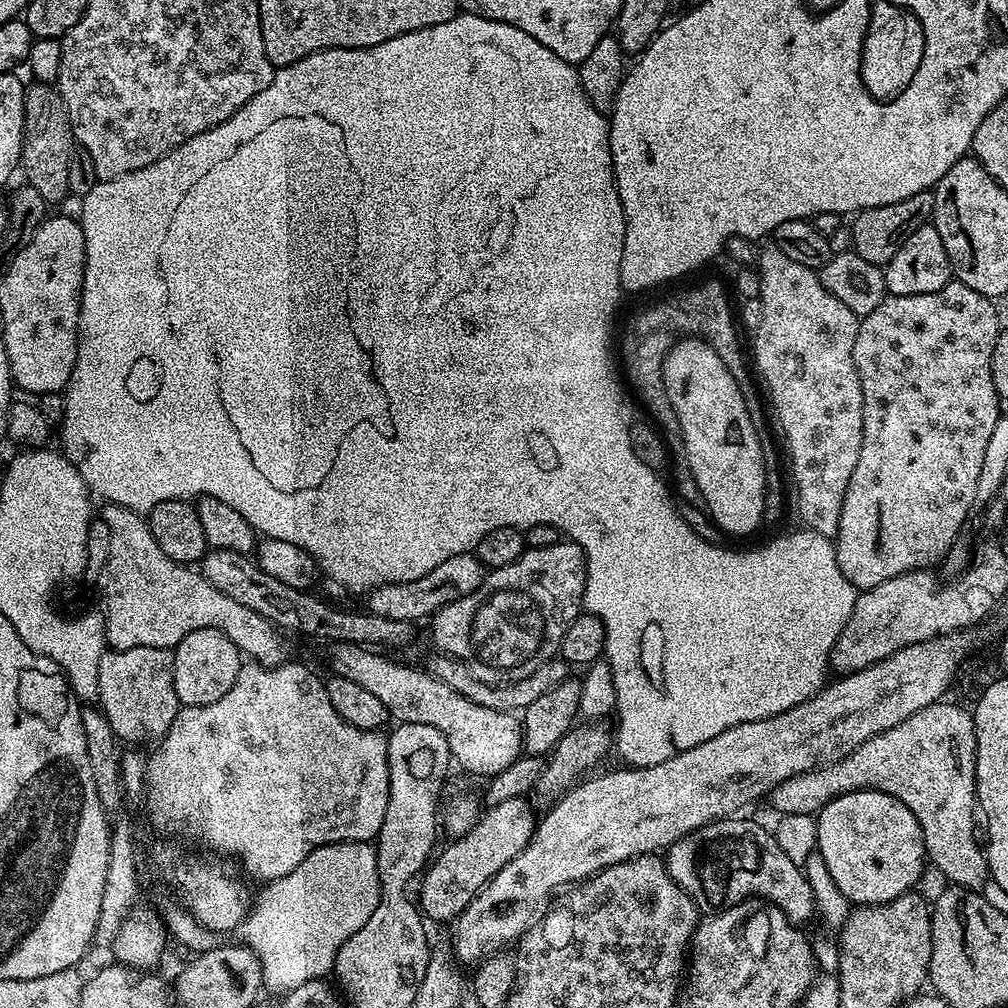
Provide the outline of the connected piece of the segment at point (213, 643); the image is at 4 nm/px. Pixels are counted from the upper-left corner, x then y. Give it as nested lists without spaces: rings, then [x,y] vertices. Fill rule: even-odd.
[[[199,628],[182,642],[178,642],[172,654],[174,662],[174,690],[176,697],[184,706],[206,706],[210,702],[218,702],[230,686],[234,686],[234,678],[238,678],[238,670],[242,663],[242,653],[226,634],[213,628]]]

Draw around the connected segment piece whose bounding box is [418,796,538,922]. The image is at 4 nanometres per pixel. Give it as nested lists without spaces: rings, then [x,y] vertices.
[[[518,796],[491,805],[465,836],[455,837],[448,842],[452,844],[446,845],[444,849],[441,847],[435,853],[419,881],[418,907],[429,921],[455,921],[466,910],[466,906],[470,906],[481,888],[485,888],[492,881],[494,874],[498,874],[498,870],[502,870],[506,862],[522,854],[538,823],[538,816],[532,813],[528,802],[525,797]]]

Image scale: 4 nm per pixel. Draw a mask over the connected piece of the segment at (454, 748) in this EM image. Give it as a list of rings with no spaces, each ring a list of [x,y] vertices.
[[[332,644],[329,647],[328,664],[337,676],[351,678],[374,694],[382,702],[393,721],[402,724],[434,726],[450,750],[452,760],[460,763],[476,776],[491,778],[497,776],[506,766],[520,759],[524,747],[522,724],[513,713],[490,710],[490,706],[478,706],[462,694],[450,690],[431,671],[411,668],[391,660],[380,650],[373,650],[363,644]]]

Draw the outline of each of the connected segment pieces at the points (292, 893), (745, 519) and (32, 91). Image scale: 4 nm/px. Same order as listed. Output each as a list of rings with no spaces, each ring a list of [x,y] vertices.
[[[371,843],[327,844],[315,848],[295,870],[290,870],[286,878],[267,881],[260,893],[255,893],[248,914],[238,929],[239,943],[256,955],[264,975],[263,987],[272,992],[287,994],[311,980],[328,975],[336,967],[336,955],[340,947],[374,914],[374,906],[380,901],[380,879],[378,878],[378,858]]]
[[[681,338],[671,345],[664,356],[663,378],[670,405],[677,414],[688,468],[696,472],[692,478],[696,481],[696,488],[700,491],[713,522],[732,536],[750,535],[756,527],[764,524],[763,503],[768,494],[768,467],[764,465],[756,421],[750,418],[740,383],[736,381],[726,362],[722,362],[720,355],[699,338]]]
[[[32,82],[24,90],[24,141],[20,151],[23,179],[49,206],[56,206],[59,200],[69,199],[70,154],[77,147],[72,137],[70,118],[66,102],[52,84]]]

